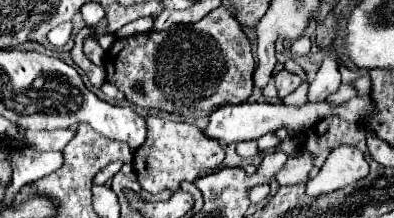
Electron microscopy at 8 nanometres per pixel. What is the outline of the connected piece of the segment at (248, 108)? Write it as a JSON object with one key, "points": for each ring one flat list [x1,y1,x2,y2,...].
{"points":[[355,96,341,106,331,106,327,102,315,102,315,104,307,102,299,108,295,108,295,106,285,106,285,104,267,104,267,102,253,102,251,104,251,102,245,102,239,106,221,106,221,110,215,110,209,116,209,122,203,128,203,134,207,138,221,140,221,142,257,140,259,136,263,136,267,132,275,132,283,126,299,134,299,132,305,132,309,126,313,126,313,122,319,122,321,118,341,116,349,122,357,122,357,118,361,118,361,114,369,114,369,110,373,110,373,106,369,106,369,96]]}

